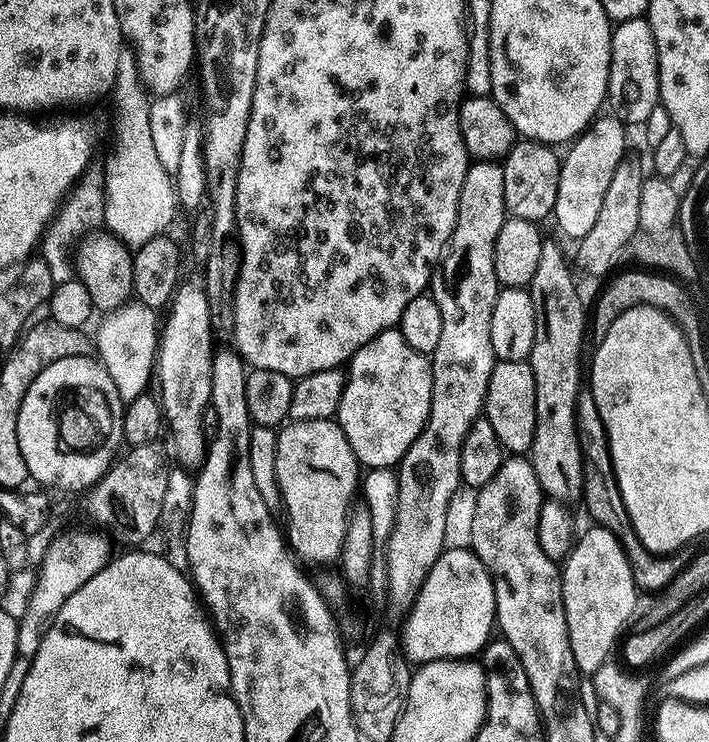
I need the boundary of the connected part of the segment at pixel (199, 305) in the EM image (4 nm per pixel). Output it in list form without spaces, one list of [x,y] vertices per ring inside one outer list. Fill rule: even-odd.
[[[201,271],[188,273],[177,284],[176,292],[168,304],[168,316],[162,324],[157,347],[156,378],[159,384],[158,399],[164,411],[165,425],[172,432],[172,440],[179,462],[186,468],[198,470],[207,456],[208,438],[201,426],[201,416],[210,406],[212,386],[215,383],[214,337],[209,323],[209,308],[206,298],[205,278]]]

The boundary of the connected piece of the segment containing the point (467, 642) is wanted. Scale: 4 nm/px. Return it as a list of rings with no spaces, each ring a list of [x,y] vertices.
[[[449,547],[441,552],[420,583],[416,599],[407,609],[406,655],[413,665],[472,658],[483,653],[488,641],[493,639],[496,595],[492,576],[475,552],[464,548]]]

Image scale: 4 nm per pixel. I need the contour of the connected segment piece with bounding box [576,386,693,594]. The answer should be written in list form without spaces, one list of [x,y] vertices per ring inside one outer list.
[[[581,387],[576,399],[576,431],[580,433],[580,446],[584,454],[584,490],[582,505],[588,511],[593,525],[610,530],[614,538],[622,546],[626,558],[630,562],[630,570],[634,574],[634,582],[641,593],[655,594],[661,592],[673,578],[691,562],[693,553],[687,547],[680,548],[678,554],[670,560],[644,551],[639,541],[632,535],[632,530],[625,520],[624,506],[621,504],[621,495],[617,495],[617,483],[614,482],[610,471],[610,450],[608,435],[602,426],[602,418],[598,414],[598,406],[594,402],[591,387]]]

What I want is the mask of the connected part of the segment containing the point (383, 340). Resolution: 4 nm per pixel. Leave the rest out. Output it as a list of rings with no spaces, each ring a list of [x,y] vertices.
[[[398,330],[378,334],[352,355],[346,368],[338,423],[365,469],[392,468],[424,429],[432,405],[432,365]]]

